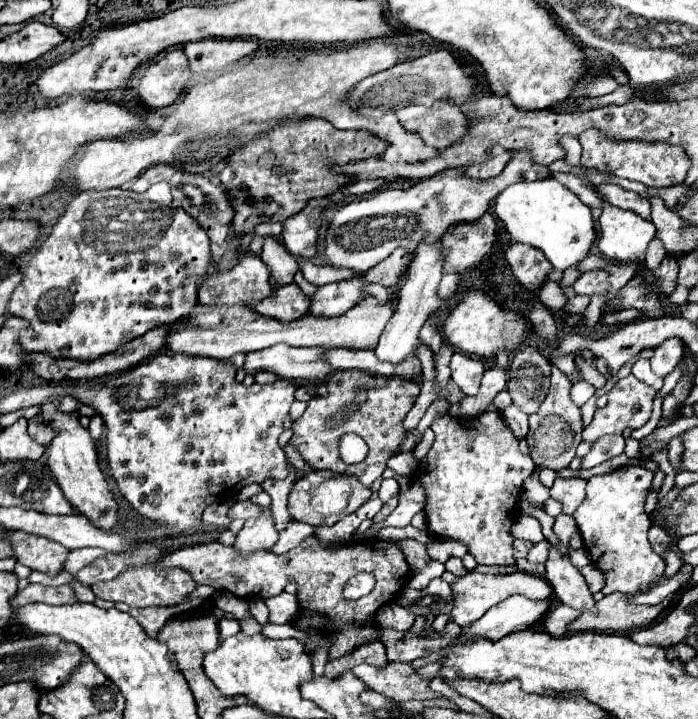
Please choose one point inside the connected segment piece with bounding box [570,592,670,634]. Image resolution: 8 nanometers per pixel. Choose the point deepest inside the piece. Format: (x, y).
(616, 613)

